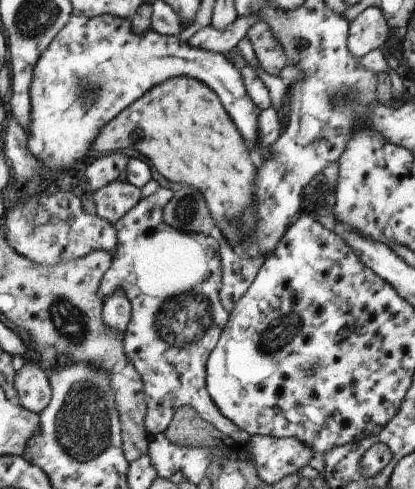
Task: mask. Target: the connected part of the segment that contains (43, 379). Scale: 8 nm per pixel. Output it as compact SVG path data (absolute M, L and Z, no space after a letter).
M27 360L14 374L13 385L26 410L38 415L48 406L51 398L49 373L38 364L38 360Z

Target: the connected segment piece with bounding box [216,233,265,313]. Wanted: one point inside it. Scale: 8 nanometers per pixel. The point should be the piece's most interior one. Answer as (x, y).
(238, 272)

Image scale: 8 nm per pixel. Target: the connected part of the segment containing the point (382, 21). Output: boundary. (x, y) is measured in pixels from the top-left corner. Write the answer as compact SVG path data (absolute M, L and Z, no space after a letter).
M370 6L349 21L346 46L354 58L360 59L376 48L382 49L390 35L390 26L384 13L380 8Z

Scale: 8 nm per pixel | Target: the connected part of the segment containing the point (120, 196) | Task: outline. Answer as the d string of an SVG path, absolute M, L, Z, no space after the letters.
M117 180L88 195L96 204L96 215L115 223L142 199L141 189L130 182Z

